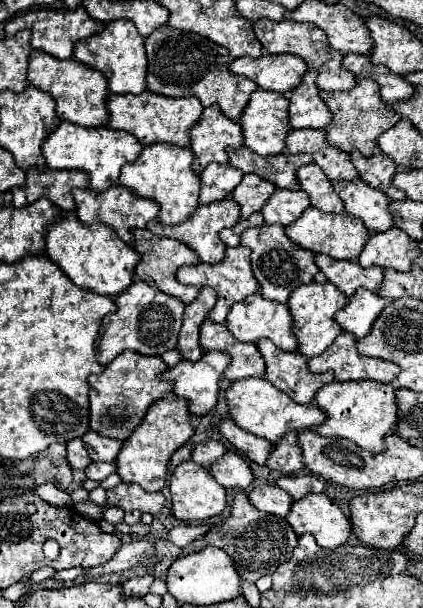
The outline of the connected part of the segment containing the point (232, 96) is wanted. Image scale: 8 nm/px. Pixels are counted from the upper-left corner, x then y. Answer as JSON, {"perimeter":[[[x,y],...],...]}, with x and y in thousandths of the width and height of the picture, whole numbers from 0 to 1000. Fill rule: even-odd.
{"perimeter":[[[397,39],[369,46],[345,66],[345,89],[350,89],[350,122],[345,138],[350,148],[383,158],[463,158],[478,174],[515,171],[525,188],[544,197],[563,197],[567,184],[577,181],[591,155],[610,145],[596,132],[577,125],[558,125],[539,115],[544,89],[534,79],[468,59],[440,56],[416,49]]]}

